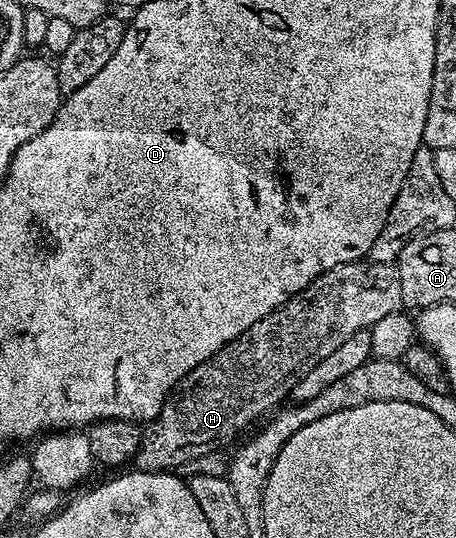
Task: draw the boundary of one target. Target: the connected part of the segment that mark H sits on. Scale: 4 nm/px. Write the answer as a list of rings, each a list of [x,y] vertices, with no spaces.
[[[366,258],[357,260],[354,264],[340,264],[319,274],[319,278],[312,280],[299,294],[267,314],[267,318],[255,322],[255,326],[243,330],[239,338],[220,348],[211,358],[207,358],[207,362],[195,366],[195,370],[187,373],[174,386],[161,403],[157,417],[144,425],[135,461],[136,471],[181,470],[179,468],[184,464],[189,464],[216,448],[227,447],[248,424],[256,425],[264,412],[272,413],[282,403],[280,400],[292,393],[303,374],[323,362],[323,358],[331,355],[341,343],[347,342],[351,334],[372,328],[375,322],[379,322],[379,318],[384,318],[387,314],[402,311],[402,298],[403,290],[399,290],[396,263],[384,264]]]

